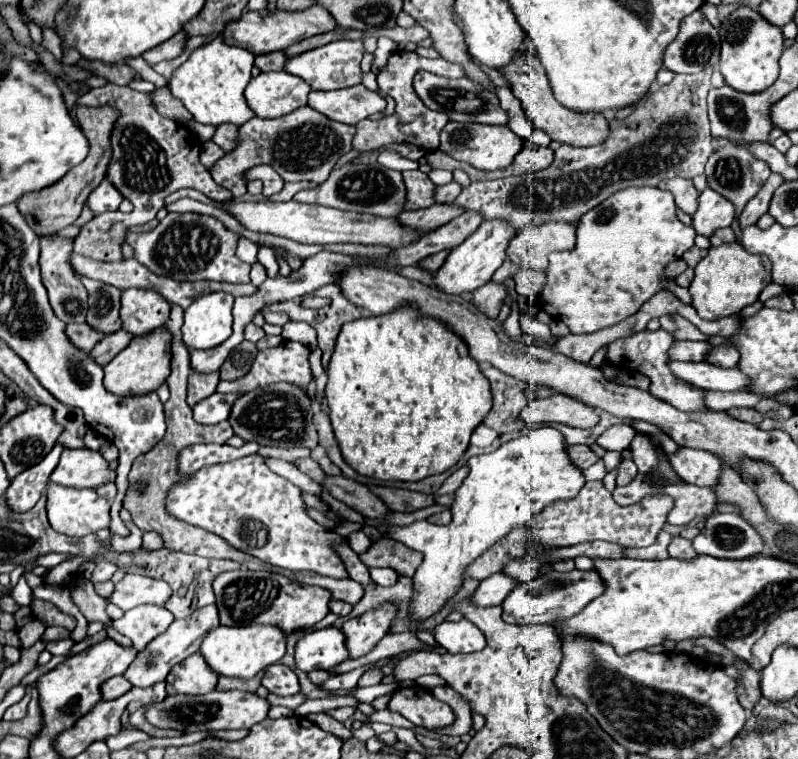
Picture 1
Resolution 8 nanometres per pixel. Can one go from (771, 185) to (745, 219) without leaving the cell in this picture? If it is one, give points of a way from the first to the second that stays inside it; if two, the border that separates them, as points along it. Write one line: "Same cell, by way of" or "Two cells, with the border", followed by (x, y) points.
Same cell, by way of (760, 209)

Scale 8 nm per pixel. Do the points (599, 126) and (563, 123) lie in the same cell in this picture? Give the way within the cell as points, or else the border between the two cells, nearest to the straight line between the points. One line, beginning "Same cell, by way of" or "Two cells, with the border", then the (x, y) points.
Same cell, by way of (581, 118)

